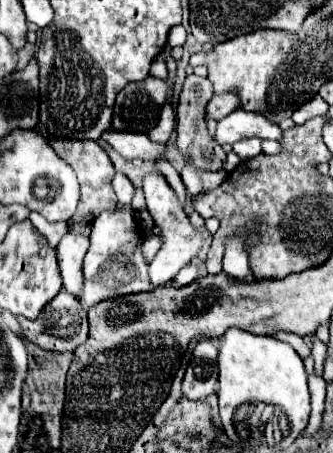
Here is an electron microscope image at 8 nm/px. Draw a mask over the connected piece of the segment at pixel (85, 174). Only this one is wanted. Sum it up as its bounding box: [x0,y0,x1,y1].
[51,139,117,223]

